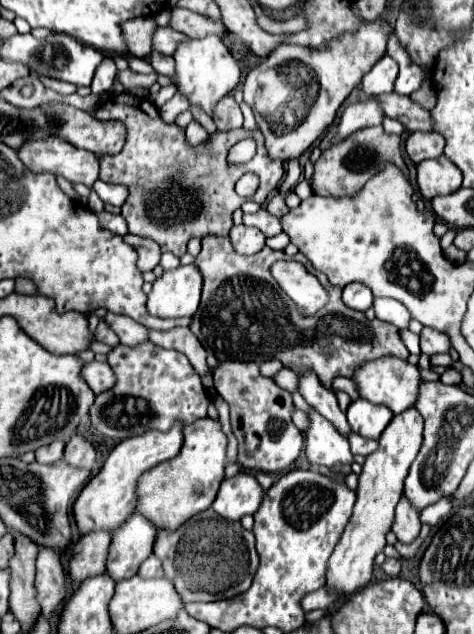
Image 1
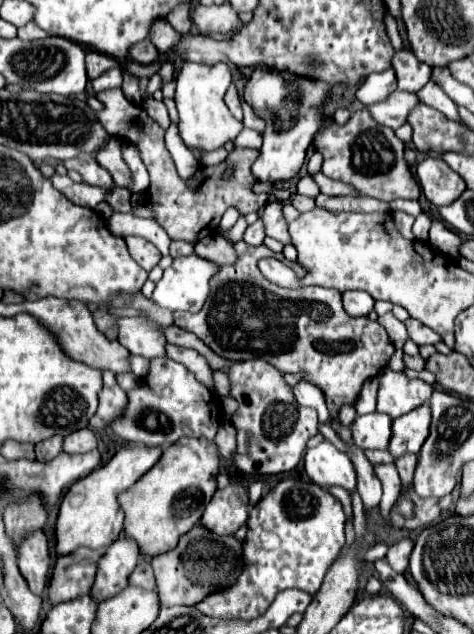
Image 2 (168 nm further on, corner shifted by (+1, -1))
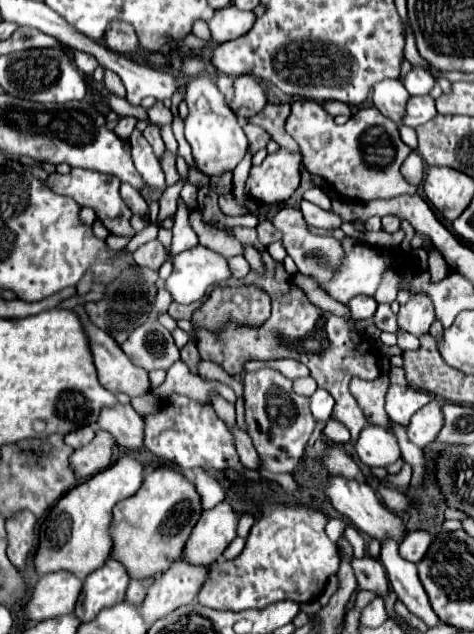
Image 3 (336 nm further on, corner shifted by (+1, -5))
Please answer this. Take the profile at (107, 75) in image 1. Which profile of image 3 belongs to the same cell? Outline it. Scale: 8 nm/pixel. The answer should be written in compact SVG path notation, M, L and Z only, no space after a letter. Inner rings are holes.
M75 52L75 64L77 64L77 68L79 68L83 74L87 74L87 76L91 76L93 70L99 66L97 60L95 60L91 54L87 54L87 52Z

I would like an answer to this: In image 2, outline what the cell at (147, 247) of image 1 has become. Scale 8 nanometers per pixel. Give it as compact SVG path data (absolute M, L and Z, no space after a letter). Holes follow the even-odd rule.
M127 236L125 242L127 242L129 252L131 252L131 256L135 258L135 262L137 262L141 268L145 268L147 272L159 264L161 254L159 254L157 246L151 244L149 240L145 240L145 238L141 238L141 236Z

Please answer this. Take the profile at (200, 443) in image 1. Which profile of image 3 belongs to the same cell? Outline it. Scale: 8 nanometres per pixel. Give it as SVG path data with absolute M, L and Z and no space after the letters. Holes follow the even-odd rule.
M157 468L145 476L135 496L115 504L111 522L111 558L123 564L129 578L145 580L159 576L181 558L185 542L199 516L201 498L195 484L171 468Z

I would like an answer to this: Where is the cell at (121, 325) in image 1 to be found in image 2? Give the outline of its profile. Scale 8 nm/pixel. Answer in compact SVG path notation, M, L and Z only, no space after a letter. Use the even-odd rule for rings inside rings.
M119 318L117 320L119 342L131 352L145 358L163 356L165 344L163 336L159 336L159 328L155 324L147 324L139 318Z

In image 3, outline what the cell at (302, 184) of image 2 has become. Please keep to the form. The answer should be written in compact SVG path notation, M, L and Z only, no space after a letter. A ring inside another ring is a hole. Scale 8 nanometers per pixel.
M311 186L311 188L305 192L303 198L309 200L309 202L313 202L313 204L317 204L317 206L323 208L323 210L331 210L331 198L329 198L321 188L317 188L317 186Z

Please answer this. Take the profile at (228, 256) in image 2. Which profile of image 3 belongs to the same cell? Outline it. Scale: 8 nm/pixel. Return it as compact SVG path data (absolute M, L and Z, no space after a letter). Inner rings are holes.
M235 256L235 258L229 258L229 268L231 268L231 274L235 278L243 278L249 274L249 262L243 258L243 256Z

